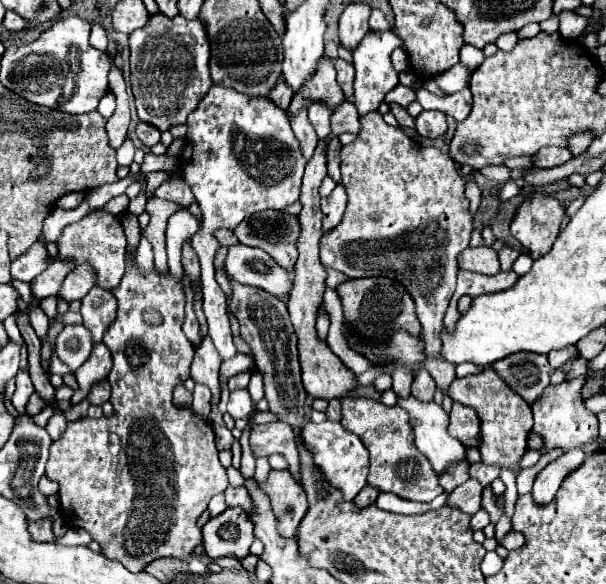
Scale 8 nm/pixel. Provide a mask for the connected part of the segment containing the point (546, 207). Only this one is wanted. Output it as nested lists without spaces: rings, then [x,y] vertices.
[[[533,195],[517,209],[511,233],[525,249],[529,249],[533,259],[539,259],[557,239],[563,215],[565,211],[559,201],[547,195]]]

